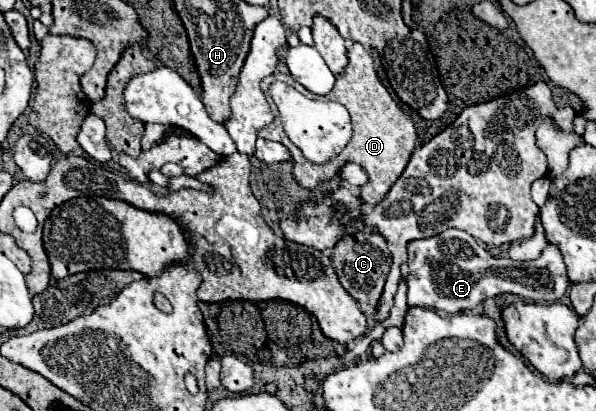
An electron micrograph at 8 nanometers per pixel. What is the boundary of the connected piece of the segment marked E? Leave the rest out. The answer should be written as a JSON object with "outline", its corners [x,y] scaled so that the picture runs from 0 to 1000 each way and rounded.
{"outline":[[[750,557],[740,572],[690,586],[683,596],[683,620],[686,747],[723,747],[730,757],[773,762],[837,713],[864,713],[888,732],[931,737],[955,698],[945,620],[938,601],[921,586],[901,630],[861,635],[854,625],[827,625],[817,601],[794,582],[784,562]]]}

